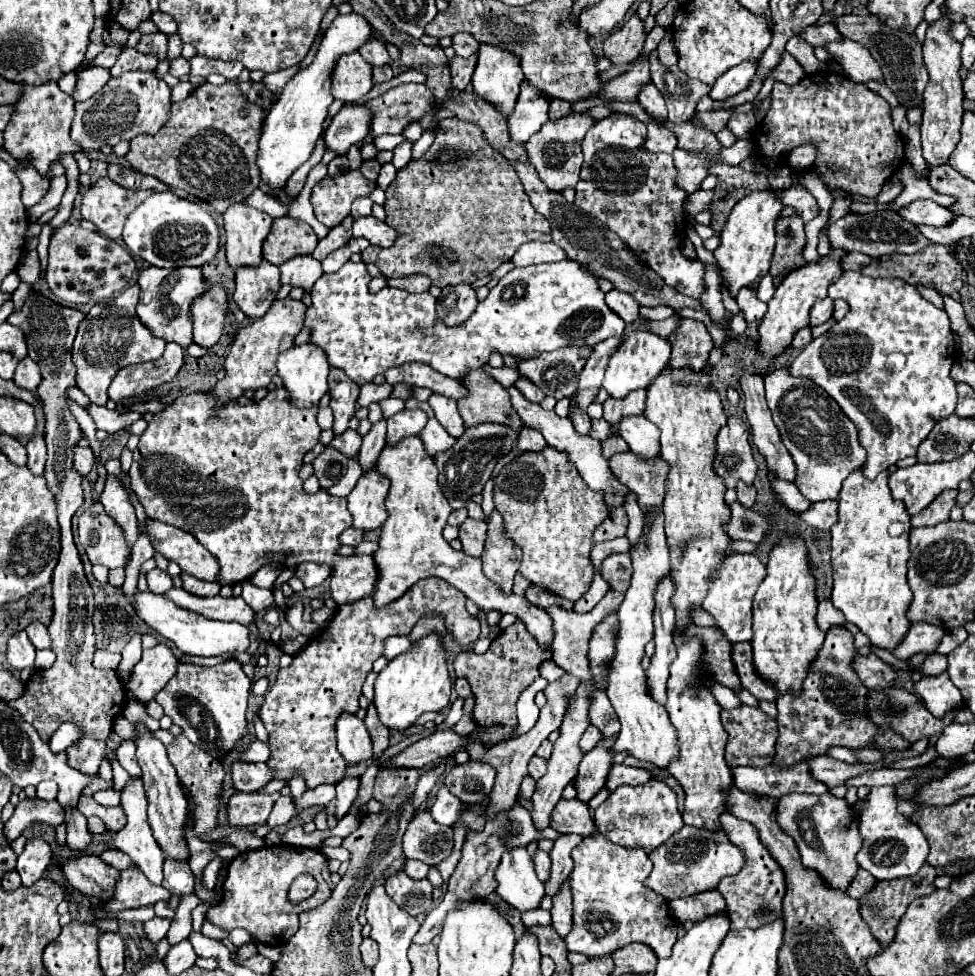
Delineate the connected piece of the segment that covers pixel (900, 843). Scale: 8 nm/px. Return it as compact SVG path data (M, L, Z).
M894 786L872 788L866 802L868 808L858 818L858 828L862 836L862 848L856 856L858 866L868 870L878 880L892 880L892 878L916 874L916 870L920 870L920 866L926 864L928 842L920 832L920 828L896 810Z

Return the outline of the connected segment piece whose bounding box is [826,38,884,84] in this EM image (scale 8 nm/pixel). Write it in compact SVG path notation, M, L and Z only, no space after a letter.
M848 38L838 44L828 44L826 48L832 58L842 66L844 74L854 82L878 82L884 84L884 74L878 62L868 54L868 50Z

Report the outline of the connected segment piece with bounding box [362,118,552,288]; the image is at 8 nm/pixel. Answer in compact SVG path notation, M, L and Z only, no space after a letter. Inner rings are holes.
M460 118L442 120L430 150L422 158L410 160L396 172L394 182L386 188L384 210L386 224L398 232L398 238L390 248L368 246L362 250L362 260L376 264L386 278L424 274L438 288L456 286L460 282L472 284L478 278L486 278L502 262L508 262L520 244L530 240L552 240L546 218L530 204L516 170L504 160L502 154L484 142L482 130L476 124Z

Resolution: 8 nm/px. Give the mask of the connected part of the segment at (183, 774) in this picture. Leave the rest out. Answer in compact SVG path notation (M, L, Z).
M184 734L176 736L176 742L172 744L170 750L170 758L172 764L178 770L178 778L180 782L192 792L194 796L194 804L196 804L196 812L194 812L194 832L196 836L210 832L216 826L216 812L218 812L218 796L222 790L222 780L224 780L224 768L220 766L220 762L216 758L212 758L208 752L200 750L198 746L194 746L192 742L188 742L188 738L184 738Z

